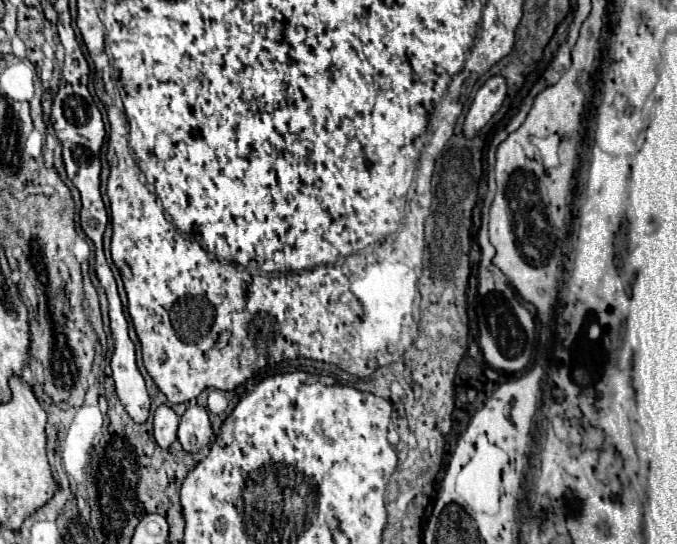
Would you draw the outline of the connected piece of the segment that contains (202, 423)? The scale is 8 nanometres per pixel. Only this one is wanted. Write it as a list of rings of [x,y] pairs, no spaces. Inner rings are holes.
[[[191,406],[185,410],[179,422],[179,442],[187,452],[199,452],[211,440],[211,422],[203,406]]]

